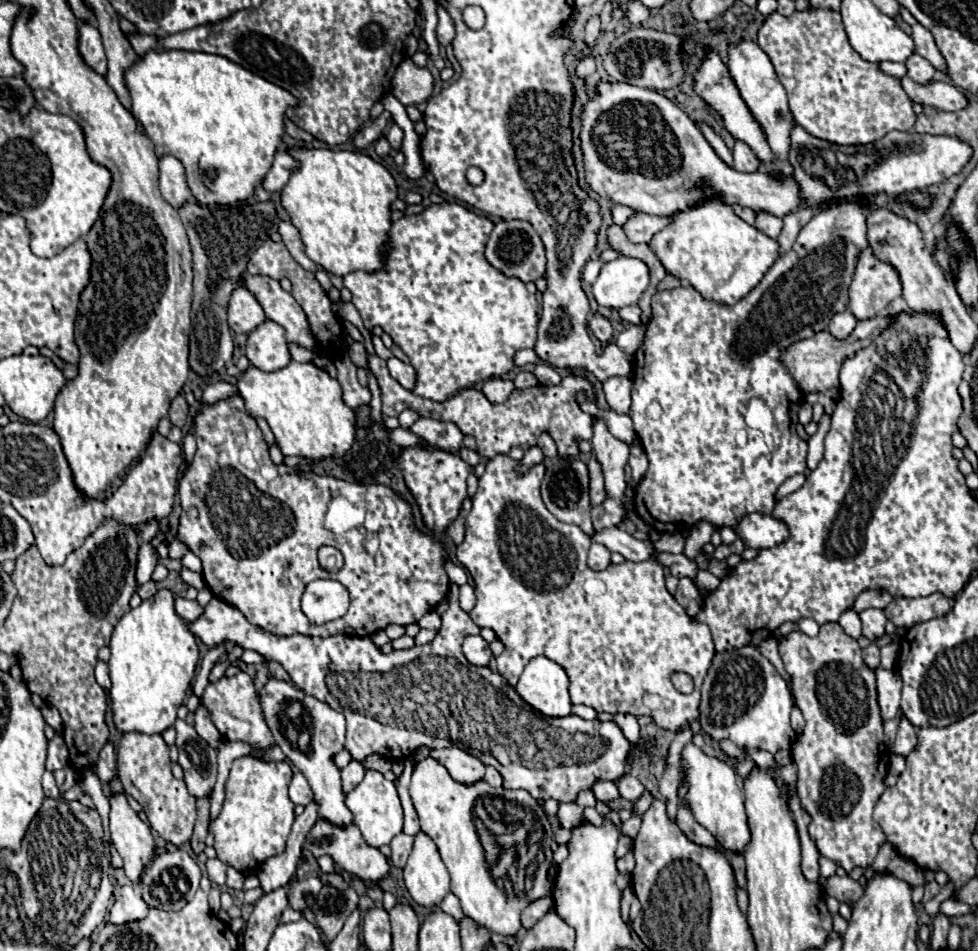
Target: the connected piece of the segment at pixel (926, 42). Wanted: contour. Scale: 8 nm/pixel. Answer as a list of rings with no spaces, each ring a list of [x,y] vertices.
[[[916,24],[916,26],[912,26],[912,38],[914,38],[914,44],[916,44],[916,52],[920,56],[924,56],[936,70],[946,74],[948,72],[946,60],[940,54],[940,50],[938,50],[934,38],[932,38],[932,32],[926,30],[922,24]]]

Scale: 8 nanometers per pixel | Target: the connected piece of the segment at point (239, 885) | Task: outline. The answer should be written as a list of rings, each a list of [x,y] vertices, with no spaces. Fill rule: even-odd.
[[[227,866],[227,880],[226,885],[232,889],[242,890],[244,886],[244,876],[231,866]]]

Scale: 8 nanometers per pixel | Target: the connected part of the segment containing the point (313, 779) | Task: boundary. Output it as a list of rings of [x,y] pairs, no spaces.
[[[272,678],[260,692],[260,704],[276,744],[310,782],[314,790],[314,802],[318,804],[318,816],[340,828],[352,824],[354,816],[344,804],[346,796],[342,792],[340,768],[334,764],[334,756],[344,748],[344,716],[328,708],[328,704],[320,704],[320,700],[314,696],[304,694],[294,684]]]

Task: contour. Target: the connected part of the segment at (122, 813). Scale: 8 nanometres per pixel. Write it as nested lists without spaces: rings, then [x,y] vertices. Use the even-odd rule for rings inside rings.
[[[124,792],[110,796],[110,838],[124,860],[126,876],[138,880],[154,856],[154,838],[150,826],[130,808]]]

